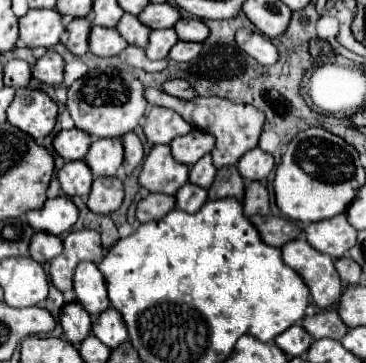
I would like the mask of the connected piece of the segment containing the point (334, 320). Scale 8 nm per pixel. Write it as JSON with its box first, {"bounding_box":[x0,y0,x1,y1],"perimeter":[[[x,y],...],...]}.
{"bounding_box":[300,310,348,340],"perimeter":[[[322,310],[314,316],[304,316],[300,324],[312,338],[340,340],[348,332],[346,324],[338,318],[336,310]]]}

